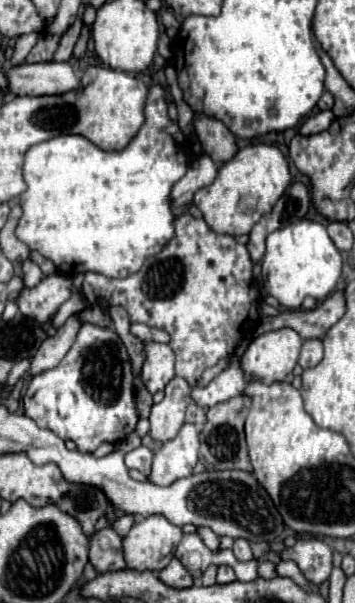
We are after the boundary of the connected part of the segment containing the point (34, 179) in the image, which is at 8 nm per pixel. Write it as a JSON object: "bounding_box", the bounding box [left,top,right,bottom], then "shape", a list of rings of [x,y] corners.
{"bounding_box":[16,85,190,277],"shape":[[[152,85],[148,89],[148,97],[146,97],[146,105],[144,105],[144,125],[142,129],[136,133],[136,137],[120,151],[102,151],[100,147],[96,147],[94,143],[90,143],[86,137],[82,135],[58,135],[58,137],[52,137],[48,141],[42,141],[34,147],[28,149],[26,153],[26,161],[24,161],[24,181],[28,185],[28,189],[20,195],[20,207],[22,207],[22,217],[18,221],[18,227],[16,227],[16,235],[20,241],[24,241],[30,249],[38,251],[40,255],[44,255],[46,259],[50,259],[58,271],[62,273],[68,273],[68,275],[74,275],[74,273],[86,273],[86,271],[94,271],[94,273],[100,273],[100,275],[106,275],[106,277],[126,277],[126,275],[132,275],[136,273],[144,259],[146,257],[152,257],[156,255],[158,251],[162,251],[162,247],[174,237],[174,221],[176,221],[176,215],[172,213],[172,199],[170,199],[170,189],[172,185],[186,173],[186,169],[190,167],[190,157],[186,155],[186,137],[184,133],[180,131],[178,123],[172,121],[168,117],[168,111],[166,111],[166,93],[160,85]]]}

